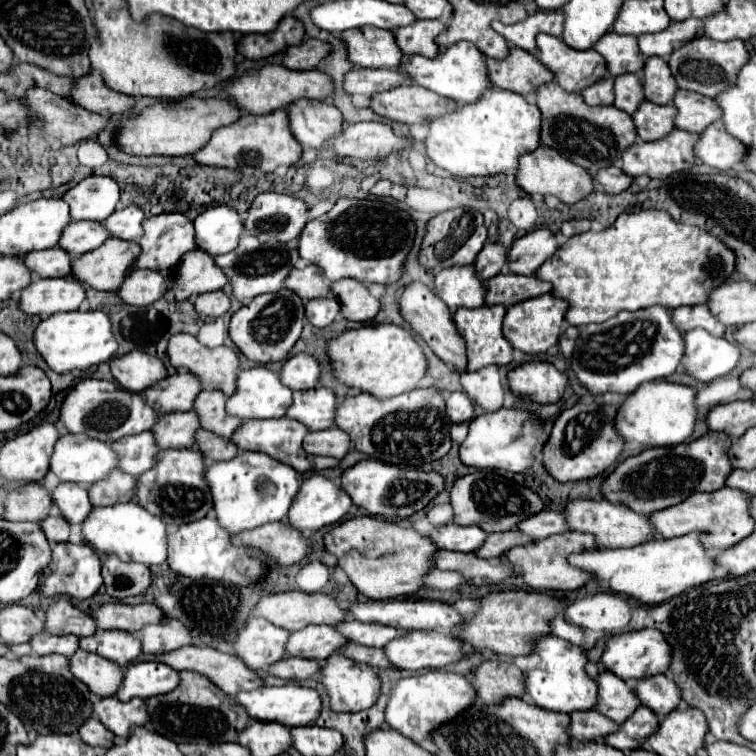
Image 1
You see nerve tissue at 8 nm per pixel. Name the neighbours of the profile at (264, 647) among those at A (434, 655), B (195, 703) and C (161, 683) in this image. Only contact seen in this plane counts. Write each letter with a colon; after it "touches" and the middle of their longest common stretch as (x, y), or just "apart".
A: apart
B: apart
C: apart

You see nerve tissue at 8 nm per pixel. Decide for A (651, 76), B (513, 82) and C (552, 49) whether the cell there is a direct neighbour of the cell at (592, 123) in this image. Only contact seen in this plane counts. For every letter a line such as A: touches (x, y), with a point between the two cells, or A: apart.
A: apart
B: touches (541, 84)
C: touches (563, 89)

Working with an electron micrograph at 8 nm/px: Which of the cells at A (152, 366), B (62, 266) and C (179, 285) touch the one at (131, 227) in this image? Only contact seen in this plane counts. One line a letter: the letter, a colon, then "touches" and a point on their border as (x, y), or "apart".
A: apart
B: apart
C: apart

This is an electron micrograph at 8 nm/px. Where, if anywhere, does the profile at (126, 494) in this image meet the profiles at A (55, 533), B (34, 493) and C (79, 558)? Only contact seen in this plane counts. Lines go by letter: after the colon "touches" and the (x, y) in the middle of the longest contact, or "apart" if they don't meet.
A: apart
B: apart
C: apart

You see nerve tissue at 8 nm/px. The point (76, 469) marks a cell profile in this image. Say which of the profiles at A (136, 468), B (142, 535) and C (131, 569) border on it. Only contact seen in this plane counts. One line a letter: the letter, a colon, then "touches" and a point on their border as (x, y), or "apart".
A: touches (116, 455)
B: apart
C: apart

